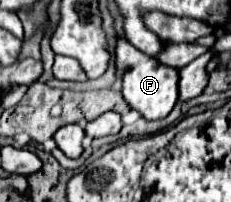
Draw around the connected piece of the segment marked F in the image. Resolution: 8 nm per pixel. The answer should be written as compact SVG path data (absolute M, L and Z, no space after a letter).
M120 38L116 46L116 66L122 78L122 94L130 108L138 110L146 120L166 118L178 100L178 70L160 66L152 56L140 54L128 40Z

